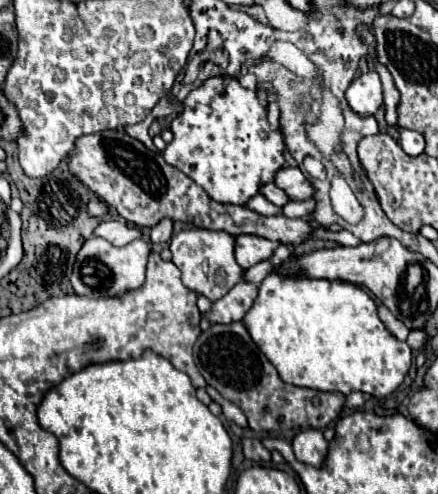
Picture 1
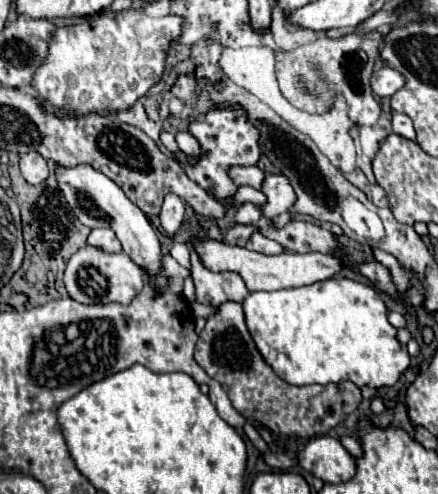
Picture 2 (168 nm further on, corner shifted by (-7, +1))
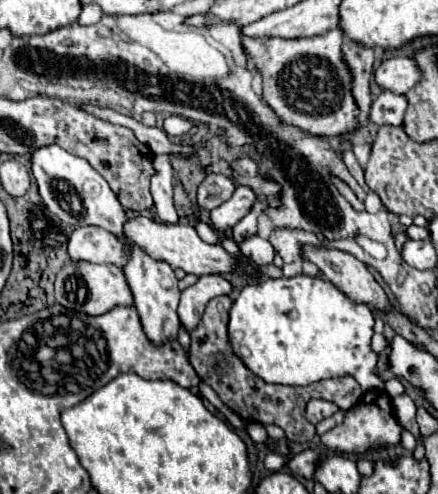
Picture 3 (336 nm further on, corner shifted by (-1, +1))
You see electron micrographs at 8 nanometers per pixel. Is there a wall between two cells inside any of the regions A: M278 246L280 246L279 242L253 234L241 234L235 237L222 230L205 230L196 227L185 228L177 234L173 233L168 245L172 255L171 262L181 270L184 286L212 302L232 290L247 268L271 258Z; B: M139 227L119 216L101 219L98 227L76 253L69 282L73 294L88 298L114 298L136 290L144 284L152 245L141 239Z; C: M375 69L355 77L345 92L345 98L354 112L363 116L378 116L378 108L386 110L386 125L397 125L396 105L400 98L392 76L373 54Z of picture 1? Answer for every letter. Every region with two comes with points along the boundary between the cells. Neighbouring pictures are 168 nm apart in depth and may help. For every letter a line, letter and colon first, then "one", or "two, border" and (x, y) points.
A: two, border (235, 237), (234, 259), (244, 271)
B: two, border (92, 237), (102, 237), (119, 246), (133, 239), (140, 239)
C: two, border (375, 69), (381, 81), (383, 107)

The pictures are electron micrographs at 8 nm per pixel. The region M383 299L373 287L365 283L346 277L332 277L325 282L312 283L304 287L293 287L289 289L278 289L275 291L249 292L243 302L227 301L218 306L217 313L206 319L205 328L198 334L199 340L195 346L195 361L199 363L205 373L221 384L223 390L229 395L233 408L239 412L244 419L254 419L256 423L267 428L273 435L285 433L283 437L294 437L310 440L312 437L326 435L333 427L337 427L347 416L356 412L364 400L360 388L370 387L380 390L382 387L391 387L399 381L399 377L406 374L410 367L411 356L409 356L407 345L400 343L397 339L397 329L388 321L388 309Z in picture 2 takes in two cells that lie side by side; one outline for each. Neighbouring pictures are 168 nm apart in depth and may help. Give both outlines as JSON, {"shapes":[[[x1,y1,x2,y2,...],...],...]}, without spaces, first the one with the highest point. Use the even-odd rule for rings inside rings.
{"shapes":[[[346,277,275,291,249,292,242,302,251,338,267,364,283,381,296,386,328,385,349,381,357,387,380,390,391,387,410,367,407,345,397,339,397,329,388,321,388,309,373,287]],[[223,302,218,306,217,313,206,319,205,328,198,337,195,361,209,377,221,384,233,408,244,419,254,419,275,436,278,436,277,433,285,433,283,437,308,441,312,437,326,435,347,416,356,412,364,400,360,388,349,381,296,386,278,377,251,338,242,302]]]}

